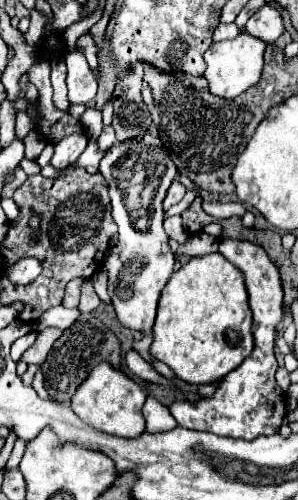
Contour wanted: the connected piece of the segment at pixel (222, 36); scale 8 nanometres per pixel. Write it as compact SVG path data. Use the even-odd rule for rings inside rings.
M218 24L214 30L214 42L222 42L222 40L232 40L238 36L238 26L232 24Z

